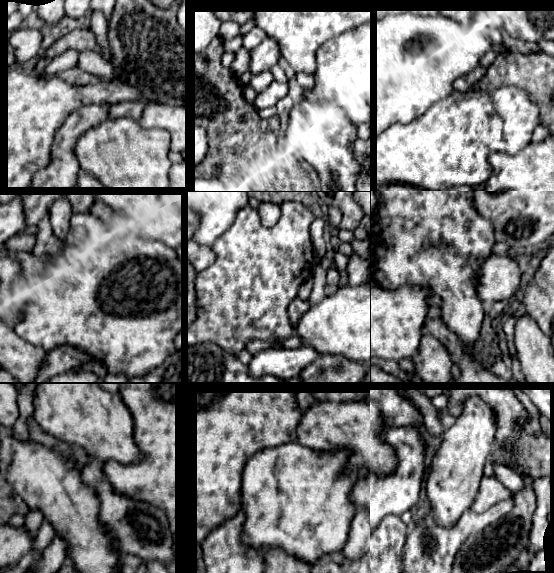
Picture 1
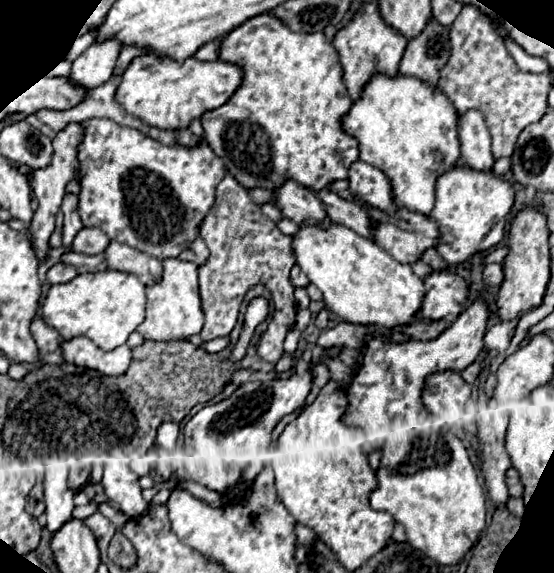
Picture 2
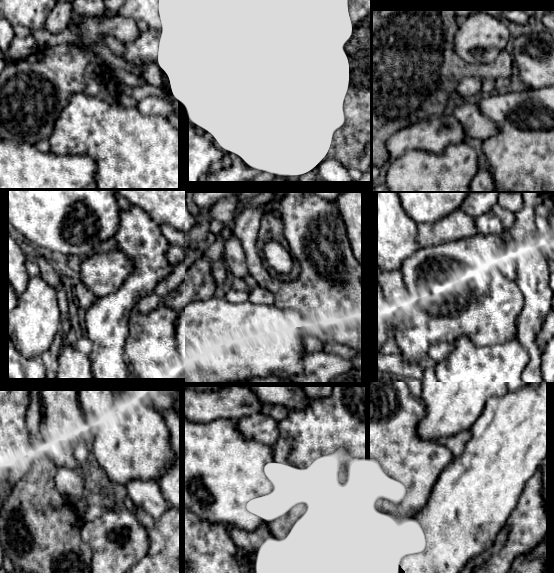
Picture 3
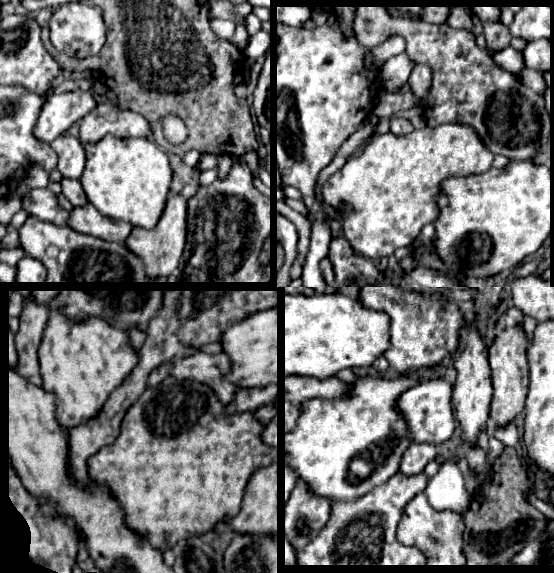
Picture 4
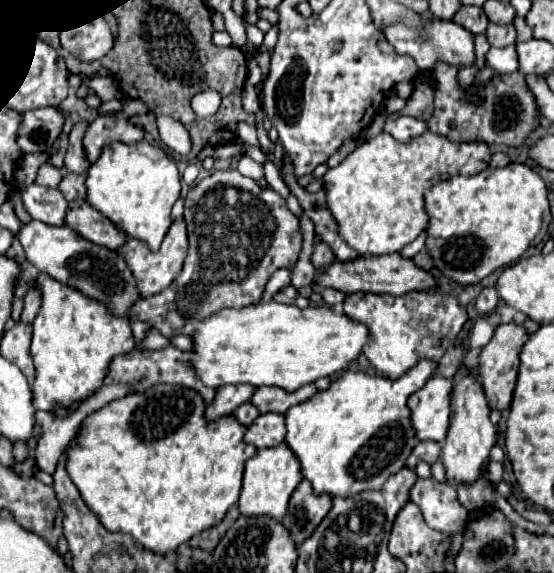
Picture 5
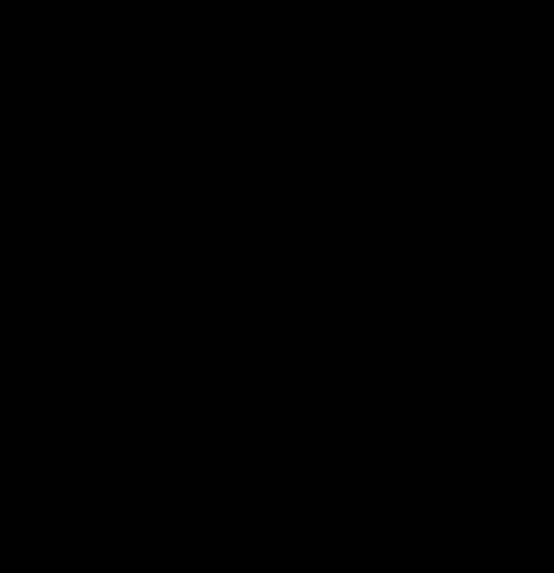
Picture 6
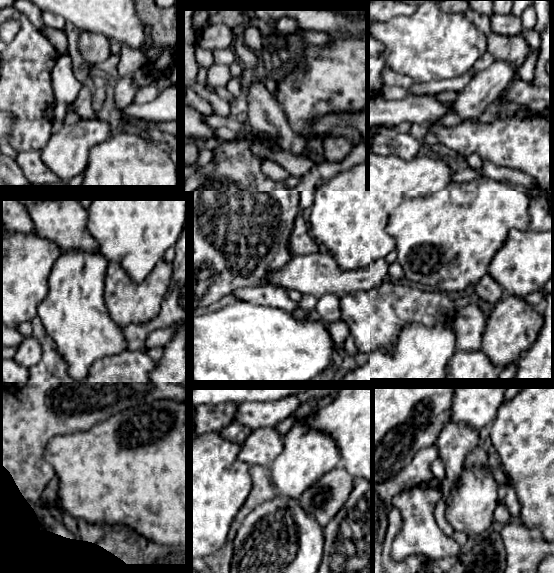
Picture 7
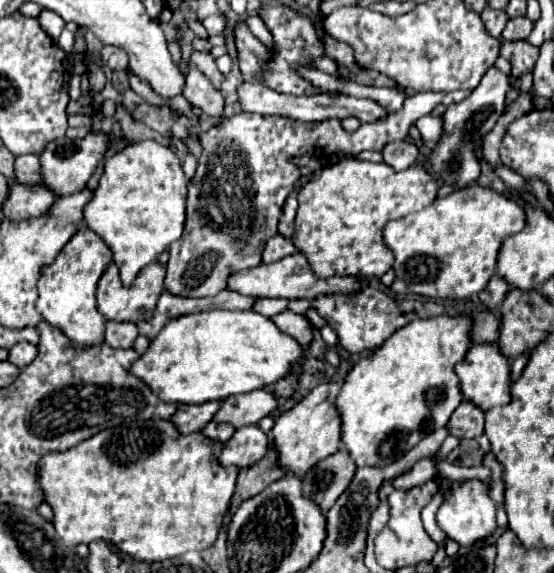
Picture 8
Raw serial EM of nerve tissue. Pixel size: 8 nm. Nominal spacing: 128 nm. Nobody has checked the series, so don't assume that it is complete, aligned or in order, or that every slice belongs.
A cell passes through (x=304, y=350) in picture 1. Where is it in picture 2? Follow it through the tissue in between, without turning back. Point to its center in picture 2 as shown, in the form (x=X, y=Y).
(x=298, y=203)

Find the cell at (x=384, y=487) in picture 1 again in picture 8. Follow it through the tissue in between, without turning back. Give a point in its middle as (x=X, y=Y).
(x=484, y=376)

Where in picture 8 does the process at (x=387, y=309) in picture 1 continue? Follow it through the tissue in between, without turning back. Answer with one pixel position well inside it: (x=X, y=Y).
(x=203, y=357)

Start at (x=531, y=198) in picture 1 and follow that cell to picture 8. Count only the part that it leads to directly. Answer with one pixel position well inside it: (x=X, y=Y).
(x=449, y=250)

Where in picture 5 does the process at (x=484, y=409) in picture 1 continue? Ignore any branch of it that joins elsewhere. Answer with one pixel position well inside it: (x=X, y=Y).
(x=499, y=361)

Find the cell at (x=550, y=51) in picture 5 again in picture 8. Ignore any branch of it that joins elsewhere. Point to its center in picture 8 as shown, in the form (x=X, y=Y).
(x=455, y=164)

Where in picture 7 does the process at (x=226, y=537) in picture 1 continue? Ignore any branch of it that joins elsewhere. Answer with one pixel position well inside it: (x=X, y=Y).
(x=307, y=454)

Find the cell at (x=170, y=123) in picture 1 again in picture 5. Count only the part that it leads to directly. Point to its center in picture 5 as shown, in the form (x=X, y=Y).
(x=105, y=128)

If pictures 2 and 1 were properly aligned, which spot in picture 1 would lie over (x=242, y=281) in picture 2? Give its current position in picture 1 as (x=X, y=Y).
(x=248, y=267)

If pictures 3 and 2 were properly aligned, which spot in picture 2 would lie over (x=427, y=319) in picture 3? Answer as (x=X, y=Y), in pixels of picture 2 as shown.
(x=171, y=184)

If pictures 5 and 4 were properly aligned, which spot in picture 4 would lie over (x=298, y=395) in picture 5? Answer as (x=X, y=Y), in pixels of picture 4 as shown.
(x=306, y=387)

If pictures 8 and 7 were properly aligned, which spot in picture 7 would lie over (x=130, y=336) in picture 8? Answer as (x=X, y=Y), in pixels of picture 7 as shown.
(x=133, y=345)

